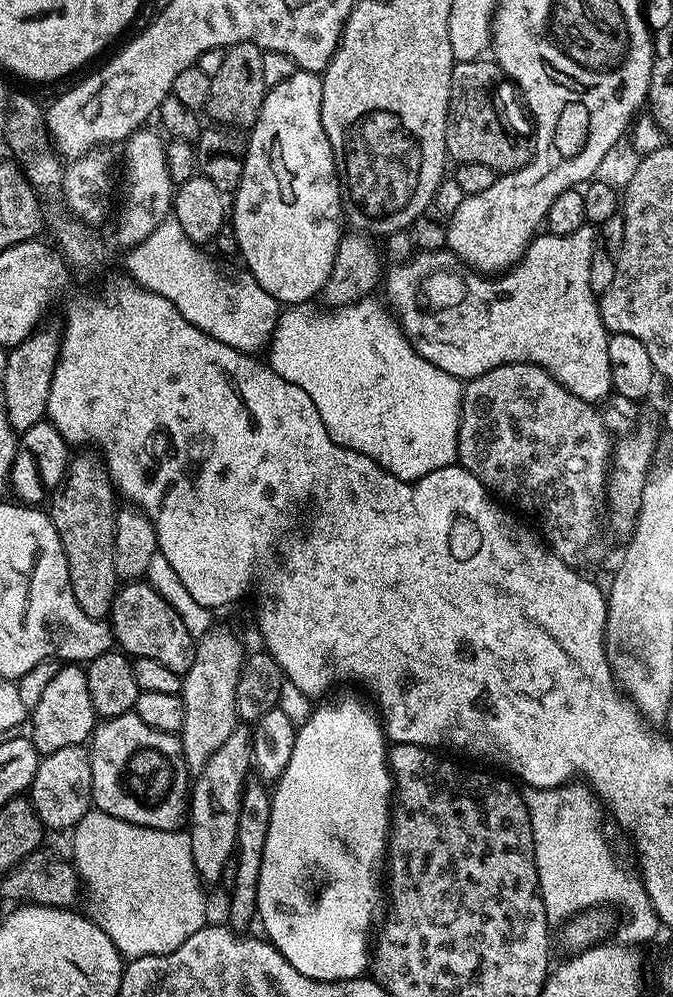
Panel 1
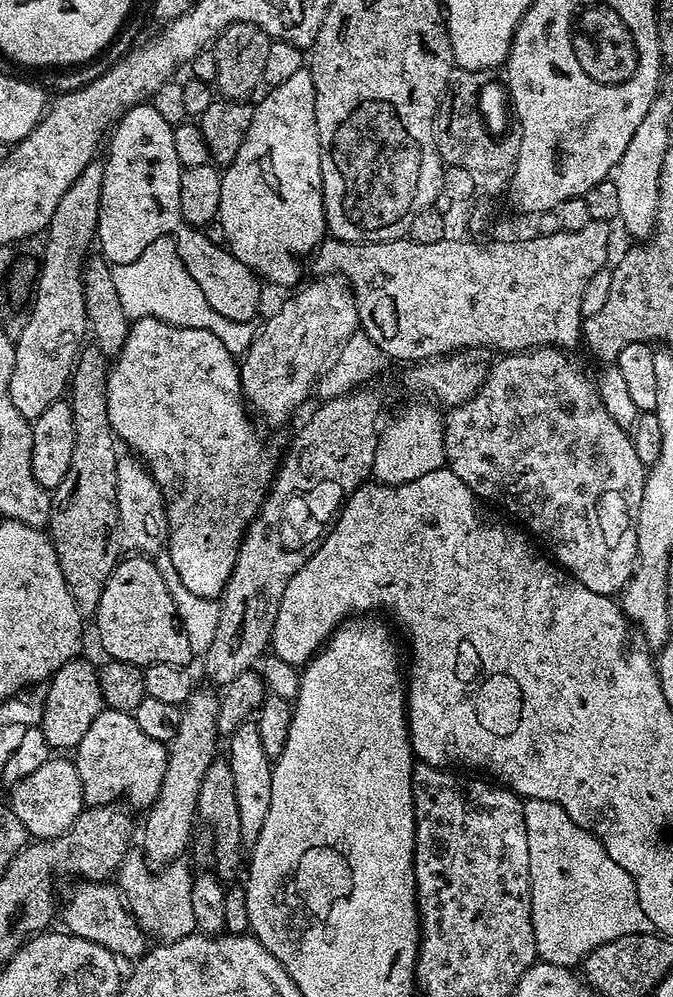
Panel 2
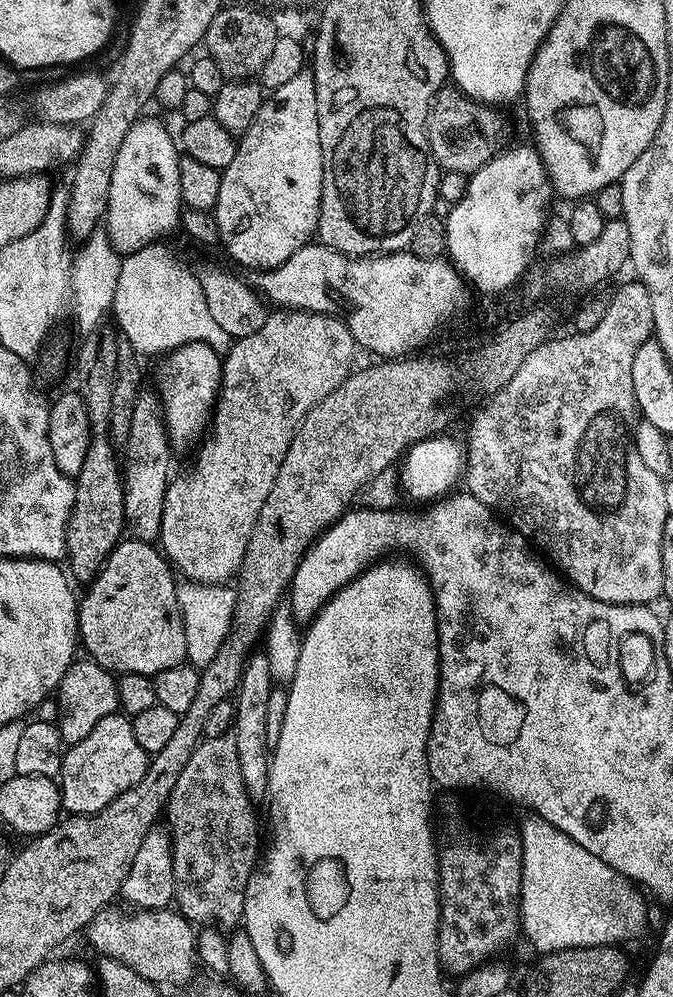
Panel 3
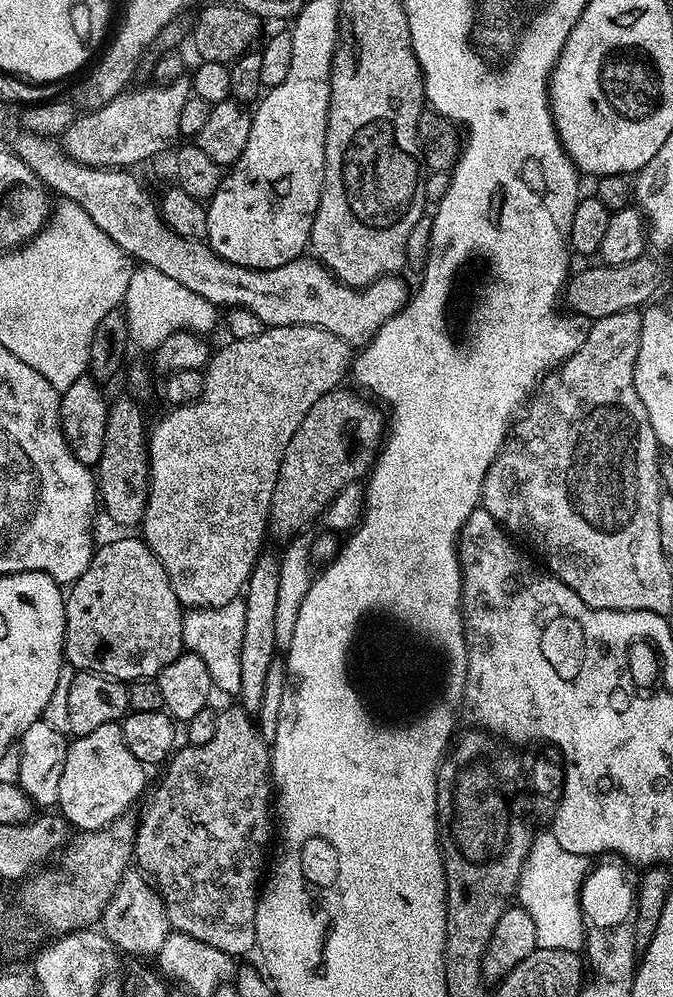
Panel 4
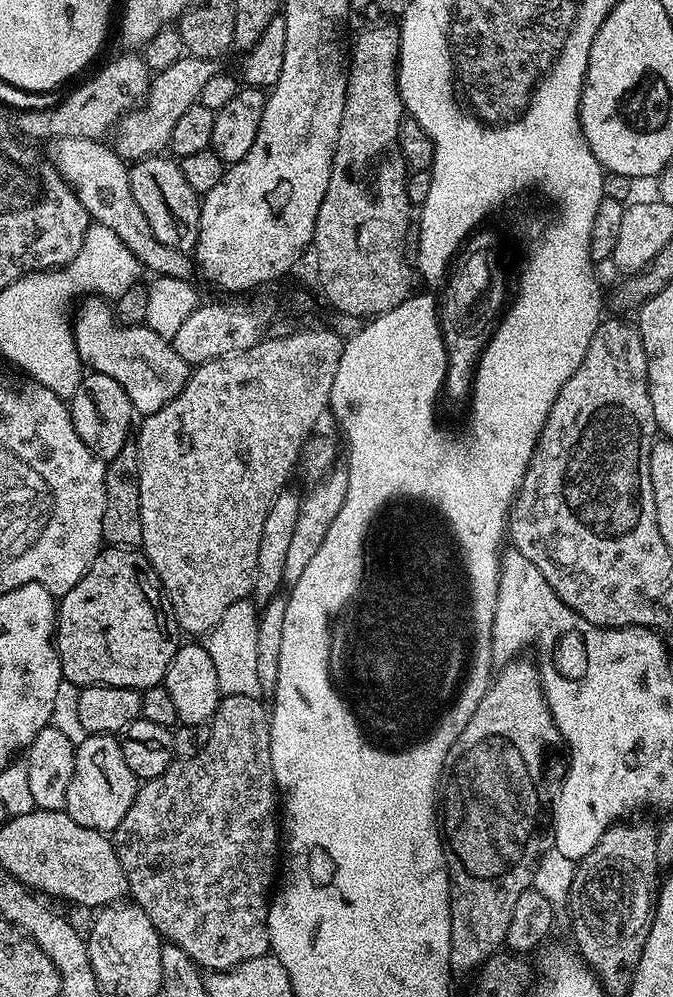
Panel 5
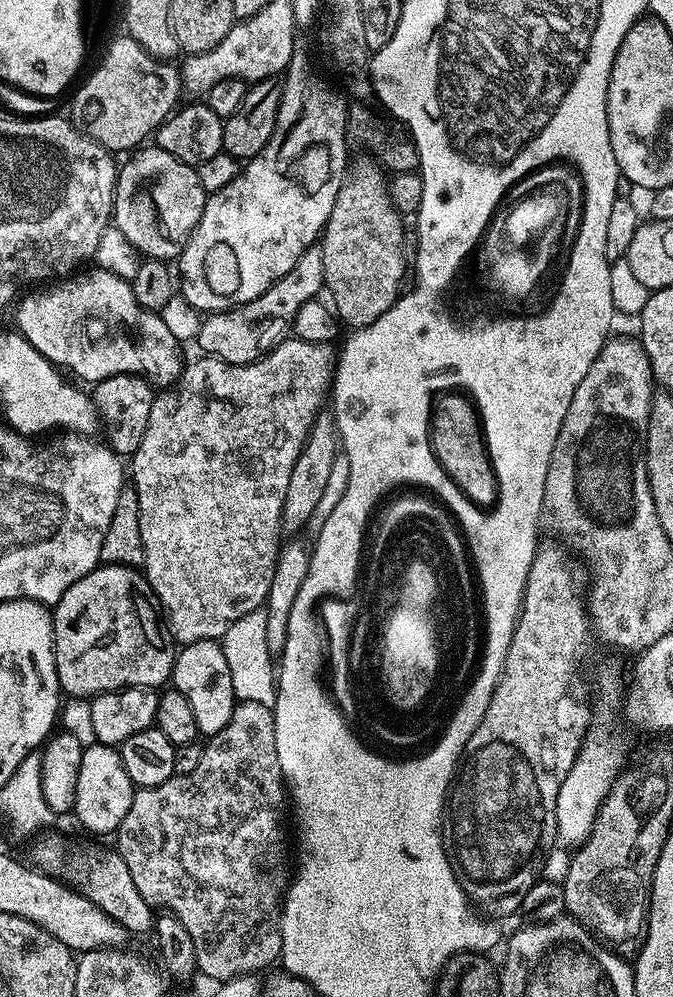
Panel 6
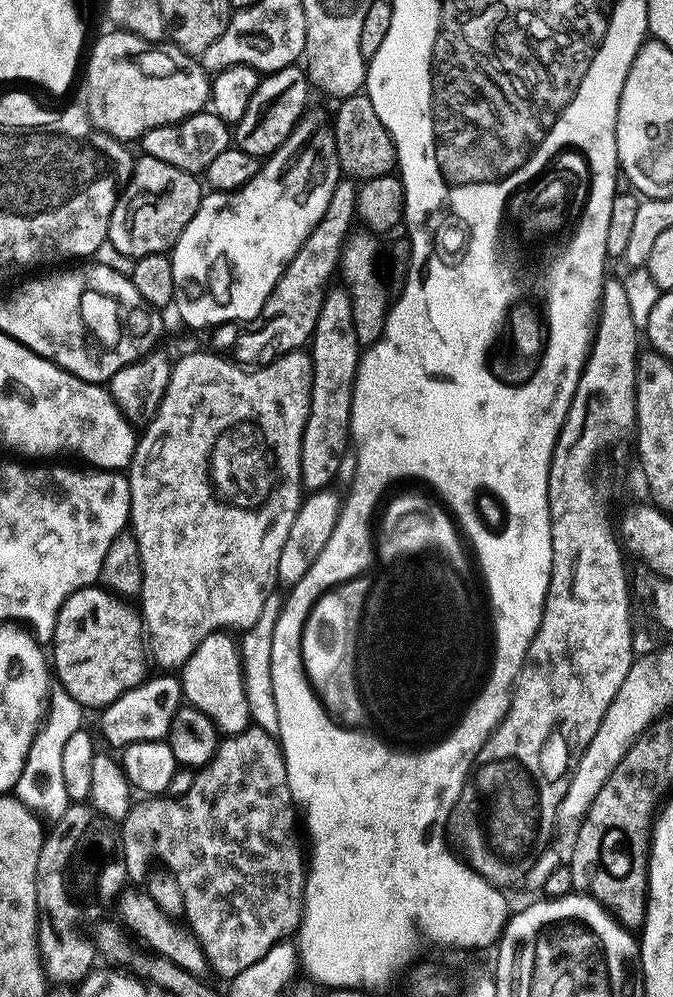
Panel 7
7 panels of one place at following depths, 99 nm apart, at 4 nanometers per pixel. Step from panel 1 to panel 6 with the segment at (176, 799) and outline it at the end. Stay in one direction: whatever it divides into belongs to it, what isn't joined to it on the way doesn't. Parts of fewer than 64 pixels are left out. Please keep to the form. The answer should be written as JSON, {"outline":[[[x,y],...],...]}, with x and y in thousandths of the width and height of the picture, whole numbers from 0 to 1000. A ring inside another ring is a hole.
{"outline":[[[132,746],[122,756],[122,768],[116,768],[116,792],[110,818],[125,830],[137,835],[171,836],[187,812],[193,812],[199,787],[187,768],[181,768],[177,753],[165,746]]]}

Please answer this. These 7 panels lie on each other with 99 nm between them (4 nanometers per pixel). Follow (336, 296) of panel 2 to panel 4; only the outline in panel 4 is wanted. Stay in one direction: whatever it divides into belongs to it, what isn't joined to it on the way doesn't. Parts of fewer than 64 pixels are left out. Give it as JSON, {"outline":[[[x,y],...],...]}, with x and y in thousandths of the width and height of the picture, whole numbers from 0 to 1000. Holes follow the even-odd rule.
{"outline":[[[432,325],[412,329],[394,328],[392,333],[380,339],[366,342],[340,340],[339,346],[327,354],[316,356],[302,374],[303,386],[297,388],[296,398],[284,403],[267,403],[257,413],[250,413],[232,426],[226,425],[220,434],[220,507],[214,513],[211,523],[211,541],[241,564],[250,577],[253,588],[264,600],[264,604],[275,611],[328,610],[342,603],[352,601],[361,595],[371,572],[377,568],[382,558],[389,553],[386,545],[392,542],[392,534],[400,533],[398,513],[410,486],[410,476],[416,470],[419,459],[425,455],[425,447],[431,447],[431,439],[449,427],[449,419],[461,415],[461,407],[478,400],[486,393],[501,392],[507,388],[505,380],[514,377],[520,369],[520,346],[508,339],[490,335],[483,329]]]}

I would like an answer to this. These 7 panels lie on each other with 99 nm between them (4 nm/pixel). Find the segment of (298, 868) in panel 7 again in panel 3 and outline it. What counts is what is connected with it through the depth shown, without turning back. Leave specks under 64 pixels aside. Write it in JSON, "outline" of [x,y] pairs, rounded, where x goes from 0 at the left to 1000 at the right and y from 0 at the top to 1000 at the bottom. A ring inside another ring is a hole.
{"outline":[[[343,733],[331,734],[324,740],[299,741],[282,756],[282,764],[270,768],[270,776],[264,776],[264,784],[259,784],[247,811],[247,830],[256,844],[256,876],[262,894],[259,907],[267,918],[287,928],[345,933],[361,924],[366,889],[383,870],[383,860],[389,855],[380,810],[382,807],[366,792],[366,784],[360,784],[354,747]]]}

